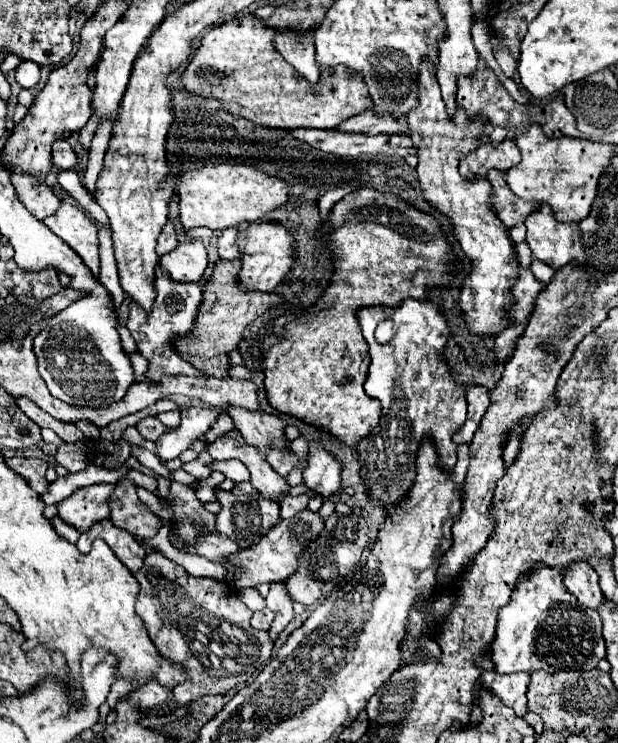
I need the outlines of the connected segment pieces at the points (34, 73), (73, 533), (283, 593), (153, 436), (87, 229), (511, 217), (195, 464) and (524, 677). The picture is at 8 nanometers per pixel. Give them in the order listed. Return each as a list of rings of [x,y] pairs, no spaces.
[[[21,61],[21,65],[17,67],[17,73],[15,73],[15,79],[21,87],[35,87],[39,83],[39,65],[37,63],[31,63],[31,61]]]
[[[53,517],[53,519],[51,519],[51,525],[55,527],[55,531],[57,531],[61,537],[67,537],[71,543],[75,543],[75,541],[79,539],[79,535],[81,535],[73,525],[67,525],[61,517]]]
[[[285,581],[271,583],[269,595],[267,595],[267,607],[277,615],[271,625],[271,637],[277,641],[281,631],[287,627],[287,623],[293,619],[293,599],[287,593]]]
[[[145,417],[145,419],[141,419],[135,426],[142,437],[153,442],[157,441],[161,433],[167,431],[167,427],[157,417]]]
[[[61,201],[59,209],[51,217],[43,219],[43,223],[77,255],[81,255],[83,263],[87,263],[91,271],[99,273],[97,227],[81,207],[69,201]]]
[[[489,171],[487,179],[493,185],[493,207],[499,215],[499,219],[505,223],[505,227],[513,227],[517,223],[523,223],[527,215],[537,211],[537,203],[519,199],[505,183],[505,175],[499,171]]]
[[[199,453],[199,457],[197,457],[195,461],[191,461],[191,463],[185,463],[183,469],[185,469],[189,475],[193,475],[195,479],[203,481],[203,479],[209,479],[209,475],[211,475],[211,469],[209,469],[211,461],[213,461],[213,459],[211,459],[207,453]]]
[[[491,669],[481,675],[481,683],[483,687],[495,691],[495,695],[499,695],[507,707],[511,707],[519,717],[523,717],[527,713],[525,693],[527,693],[529,677],[531,677],[529,671],[501,675],[495,669]]]

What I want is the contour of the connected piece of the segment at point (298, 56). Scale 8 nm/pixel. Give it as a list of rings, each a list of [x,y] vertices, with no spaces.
[[[285,31],[277,37],[277,51],[283,55],[287,63],[291,63],[305,79],[317,83],[319,65],[315,61],[315,47],[309,35],[301,35],[297,31]]]

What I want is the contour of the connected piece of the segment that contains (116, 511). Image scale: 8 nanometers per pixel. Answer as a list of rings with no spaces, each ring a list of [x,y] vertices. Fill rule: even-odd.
[[[119,481],[119,487],[115,487],[109,499],[109,505],[111,523],[115,523],[115,527],[129,531],[135,539],[155,537],[161,529],[161,519],[139,501],[133,481]]]

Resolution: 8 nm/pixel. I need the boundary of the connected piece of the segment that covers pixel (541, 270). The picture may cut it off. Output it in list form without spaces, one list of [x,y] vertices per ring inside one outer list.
[[[535,258],[531,264],[531,270],[535,277],[537,277],[537,280],[541,281],[544,285],[547,285],[555,274],[555,270]]]

